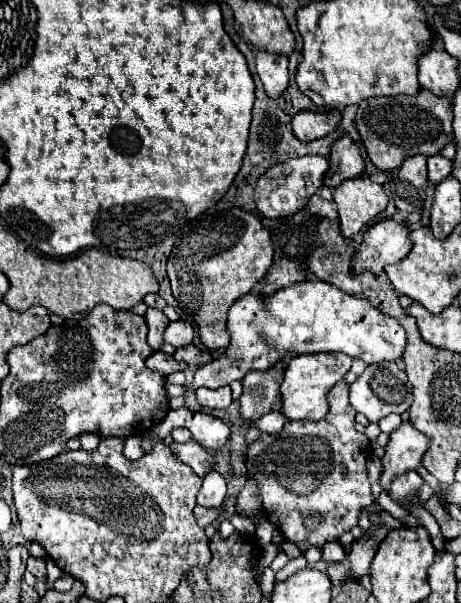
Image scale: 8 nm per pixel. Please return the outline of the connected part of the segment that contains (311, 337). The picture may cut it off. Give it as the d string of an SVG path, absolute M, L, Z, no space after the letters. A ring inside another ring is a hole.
M307 279L273 293L249 291L237 299L229 309L227 333L231 343L221 355L195 371L191 389L207 387L217 389L229 385L235 379L243 379L251 371L267 371L279 361L285 361L289 353L345 353L349 357L363 359L367 365L381 361L397 361L405 349L405 331L395 319L383 315L373 303L367 303L363 295L349 295L343 289L319 281Z

